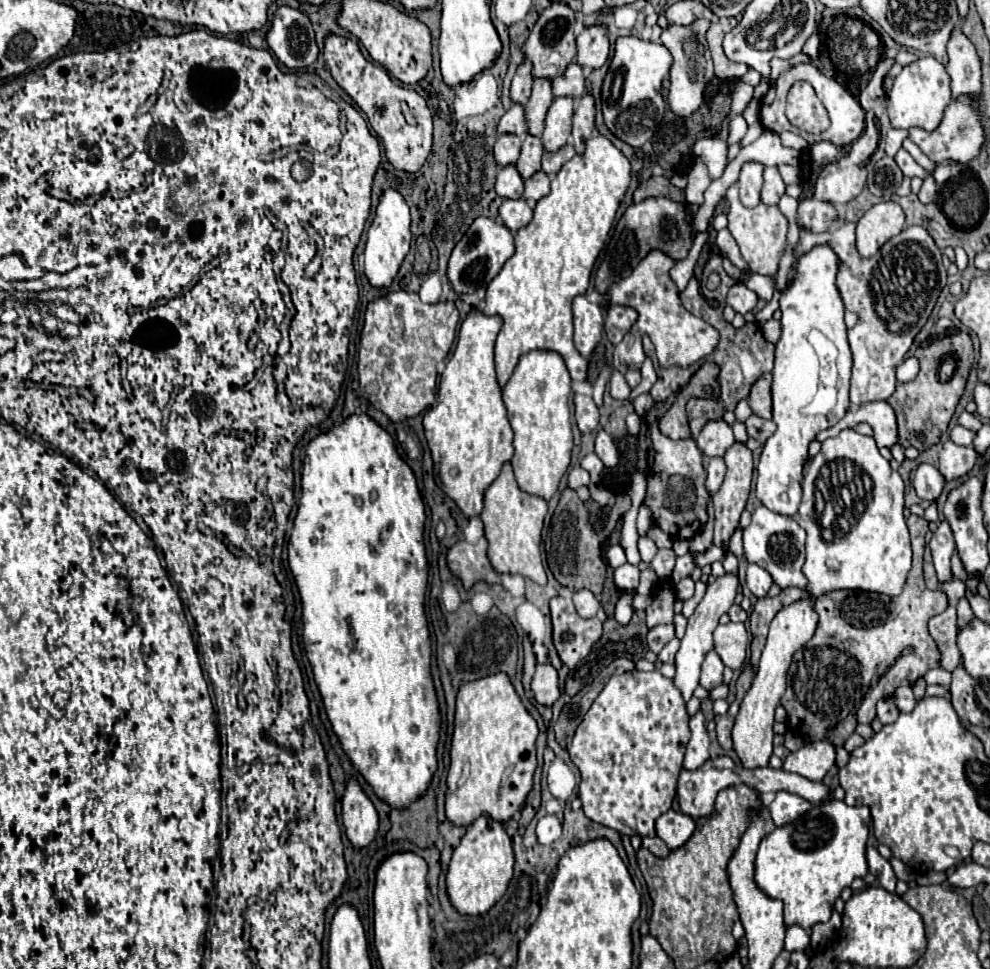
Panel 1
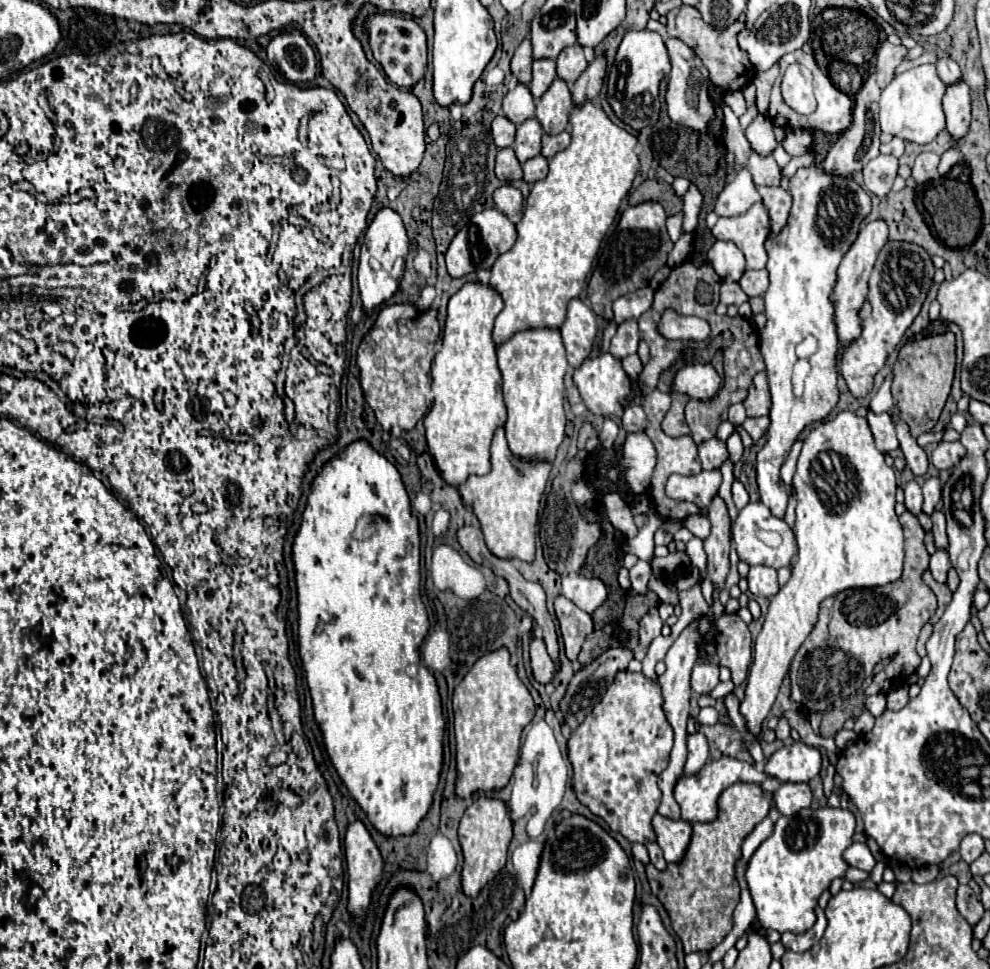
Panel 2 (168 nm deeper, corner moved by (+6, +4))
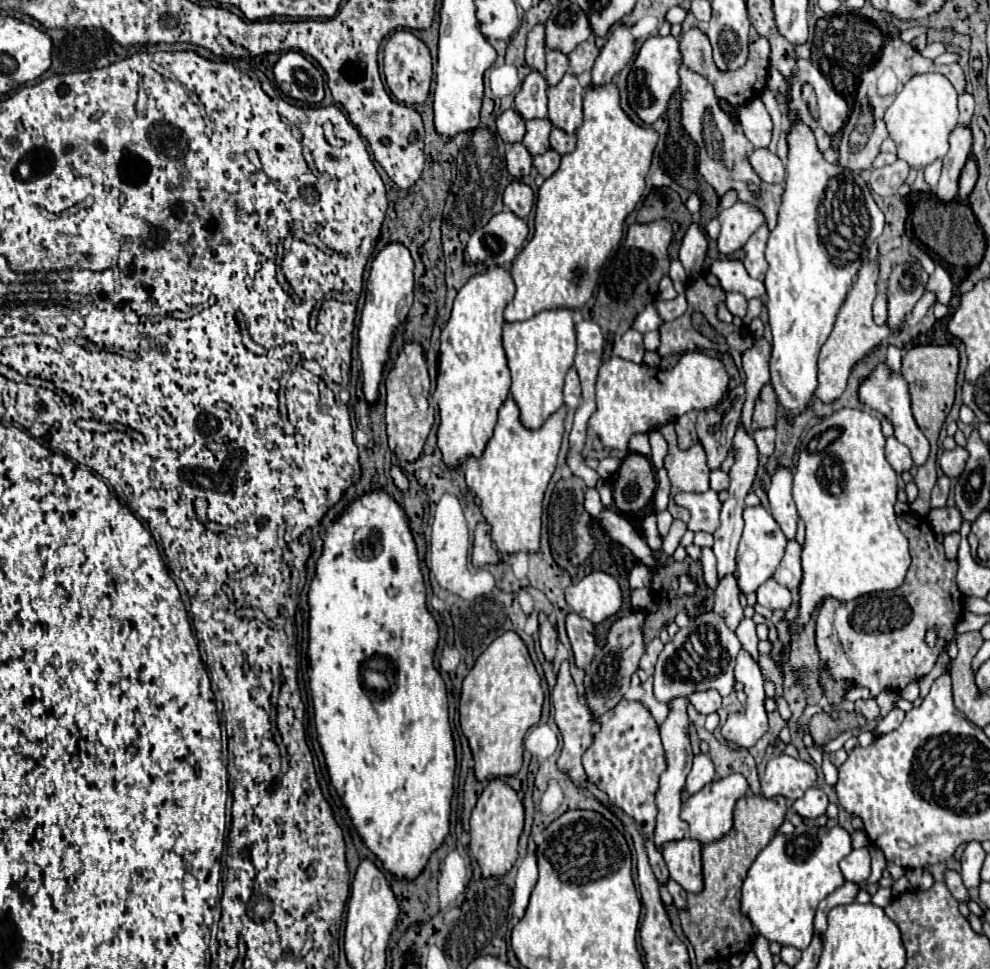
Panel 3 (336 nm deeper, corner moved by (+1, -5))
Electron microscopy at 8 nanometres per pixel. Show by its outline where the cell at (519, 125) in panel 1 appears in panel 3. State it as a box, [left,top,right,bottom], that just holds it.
[515,71,547,119]

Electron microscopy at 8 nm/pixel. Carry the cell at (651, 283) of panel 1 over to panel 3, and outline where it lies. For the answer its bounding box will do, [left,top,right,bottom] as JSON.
[613,329,643,363]

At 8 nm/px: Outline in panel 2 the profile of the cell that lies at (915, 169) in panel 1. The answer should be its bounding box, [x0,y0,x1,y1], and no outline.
[880,138,904,158]

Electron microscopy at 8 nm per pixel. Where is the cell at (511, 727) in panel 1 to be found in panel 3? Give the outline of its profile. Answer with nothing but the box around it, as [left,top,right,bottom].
[459,631,543,781]

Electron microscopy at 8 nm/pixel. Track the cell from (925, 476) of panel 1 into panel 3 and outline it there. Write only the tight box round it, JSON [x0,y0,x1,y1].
[859,365,929,467]

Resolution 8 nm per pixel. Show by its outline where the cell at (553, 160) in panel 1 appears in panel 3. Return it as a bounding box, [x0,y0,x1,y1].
[549,127,575,155]

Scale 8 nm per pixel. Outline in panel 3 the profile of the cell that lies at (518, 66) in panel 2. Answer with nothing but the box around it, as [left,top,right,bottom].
[525,25,545,71]

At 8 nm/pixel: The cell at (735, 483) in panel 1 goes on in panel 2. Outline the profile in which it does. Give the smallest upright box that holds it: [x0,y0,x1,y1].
[704,496,730,592]

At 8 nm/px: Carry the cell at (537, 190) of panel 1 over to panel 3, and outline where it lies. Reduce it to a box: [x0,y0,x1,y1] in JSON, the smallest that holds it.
[533,151,561,179]

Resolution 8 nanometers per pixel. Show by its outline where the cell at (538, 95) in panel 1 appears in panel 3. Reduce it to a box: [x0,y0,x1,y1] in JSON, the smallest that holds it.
[545,51,569,87]

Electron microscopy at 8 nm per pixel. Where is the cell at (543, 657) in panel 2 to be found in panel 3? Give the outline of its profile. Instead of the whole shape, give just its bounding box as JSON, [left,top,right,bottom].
[539,619,557,661]

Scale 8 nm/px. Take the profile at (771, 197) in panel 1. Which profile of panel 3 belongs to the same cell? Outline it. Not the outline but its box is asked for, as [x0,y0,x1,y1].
[751,149,785,183]

